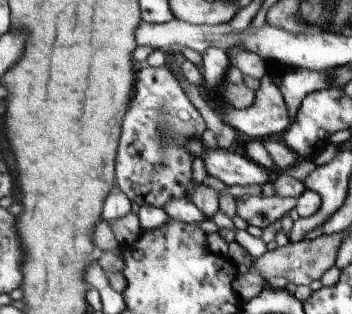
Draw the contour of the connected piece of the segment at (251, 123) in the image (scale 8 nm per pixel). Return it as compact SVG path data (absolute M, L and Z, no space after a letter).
M271 72L259 79L254 101L245 110L218 109L215 112L225 123L243 136L255 140L275 136L288 127L288 112L282 104L282 94L273 83Z

